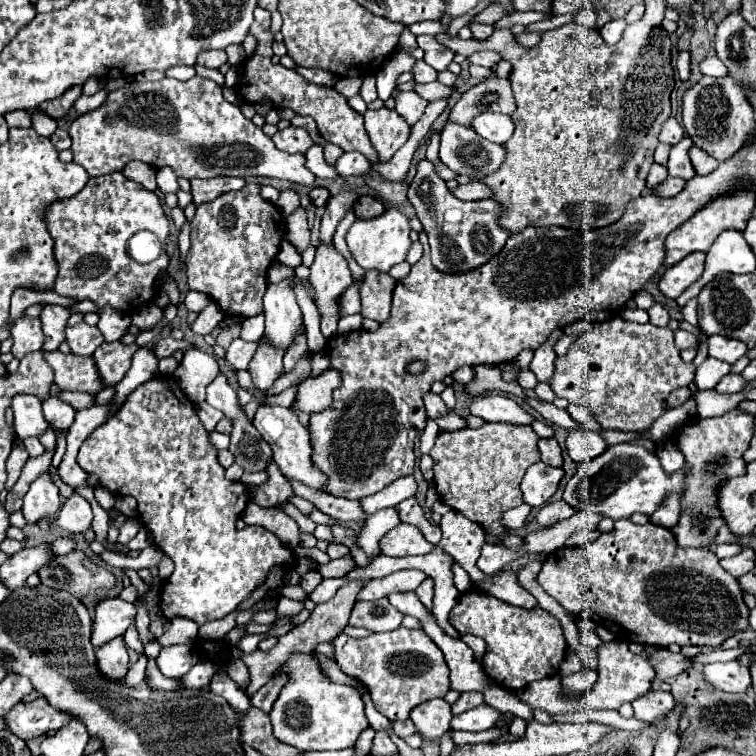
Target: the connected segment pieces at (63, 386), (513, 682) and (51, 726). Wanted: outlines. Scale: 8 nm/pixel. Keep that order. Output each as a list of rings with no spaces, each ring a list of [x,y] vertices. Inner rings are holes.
[[[60,350],[44,352],[44,356],[46,362],[54,368],[56,386],[60,390],[98,394],[104,388],[94,356],[74,356],[74,354],[64,356]]]
[[[478,590],[460,594],[458,604],[450,612],[450,624],[460,634],[474,634],[486,640],[482,668],[490,680],[494,680],[498,686],[504,686],[506,690],[522,690],[534,680],[558,674],[566,656],[566,640],[554,616],[542,608],[532,612],[514,608],[512,604]]]
[[[40,696],[34,702],[18,702],[6,714],[6,728],[22,740],[46,736],[50,730],[60,730],[72,716],[68,712],[50,708],[48,700]]]

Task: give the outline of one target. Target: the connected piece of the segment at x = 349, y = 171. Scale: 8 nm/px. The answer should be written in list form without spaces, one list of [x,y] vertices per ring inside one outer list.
[[[344,152],[336,160],[334,168],[336,168],[336,172],[340,176],[360,176],[360,174],[368,172],[372,166],[366,160],[366,156],[362,156],[362,154],[358,154],[358,152]]]

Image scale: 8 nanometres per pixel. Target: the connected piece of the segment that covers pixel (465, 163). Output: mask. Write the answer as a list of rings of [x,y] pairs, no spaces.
[[[446,122],[440,130],[440,160],[456,174],[466,174],[472,180],[498,170],[506,152],[504,146],[482,140],[472,128],[456,122]]]

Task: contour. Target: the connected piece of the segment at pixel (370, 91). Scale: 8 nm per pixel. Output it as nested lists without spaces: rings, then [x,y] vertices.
[[[366,76],[366,78],[364,78],[364,84],[362,84],[362,90],[360,90],[360,96],[362,96],[366,102],[374,102],[374,100],[378,98],[374,76]]]

